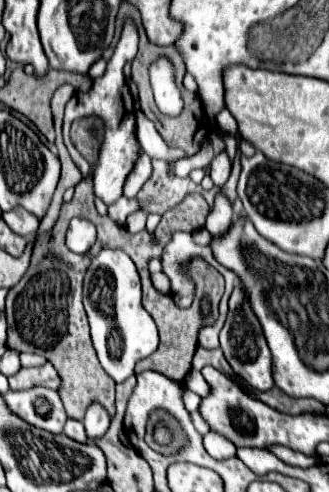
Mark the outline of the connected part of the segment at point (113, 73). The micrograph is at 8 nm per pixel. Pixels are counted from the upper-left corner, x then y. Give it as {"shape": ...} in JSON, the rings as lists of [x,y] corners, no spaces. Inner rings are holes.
{"shape":[[[124,17],[122,23],[122,33],[118,39],[118,45],[114,47],[112,57],[108,59],[106,71],[102,77],[94,79],[88,91],[76,91],[72,95],[72,99],[66,105],[64,111],[64,143],[68,147],[68,153],[72,157],[72,161],[78,165],[78,169],[82,171],[82,175],[90,173],[90,165],[88,161],[74,149],[70,138],[70,128],[72,123],[81,117],[88,117],[88,115],[98,115],[102,117],[105,123],[105,134],[100,147],[100,157],[96,167],[92,169],[92,177],[94,177],[94,193],[96,197],[100,197],[106,205],[112,205],[118,197],[122,197],[122,187],[124,181],[128,177],[128,173],[134,169],[138,155],[140,155],[140,143],[136,137],[136,117],[134,117],[134,103],[132,103],[132,95],[128,91],[128,85],[124,81],[124,73],[122,67],[126,61],[132,61],[138,49],[138,31],[136,31],[136,23],[132,17]],[[74,103],[74,109],[72,109]]]}

